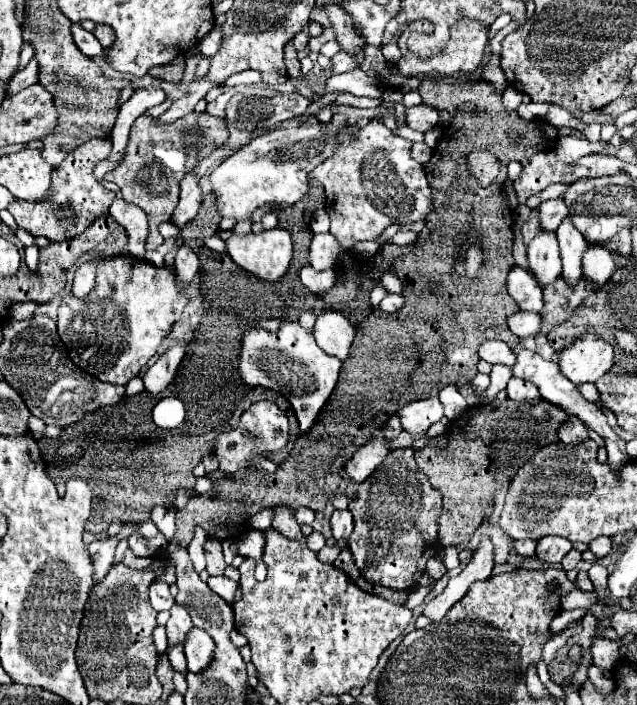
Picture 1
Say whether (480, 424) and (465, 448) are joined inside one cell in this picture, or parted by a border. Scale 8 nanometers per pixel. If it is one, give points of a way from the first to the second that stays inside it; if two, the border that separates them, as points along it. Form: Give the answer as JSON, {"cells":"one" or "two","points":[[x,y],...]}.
{"cells":"one","points":[[462,444]]}

